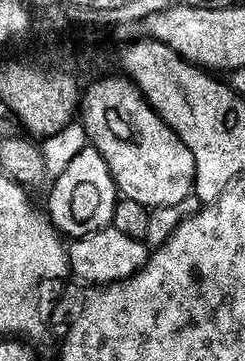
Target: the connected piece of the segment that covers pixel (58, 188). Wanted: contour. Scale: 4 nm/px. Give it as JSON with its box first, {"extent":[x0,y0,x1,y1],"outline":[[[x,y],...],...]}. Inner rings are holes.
{"extent":[48,145,120,240],"outline":[[[88,145],[80,157],[74,158],[72,165],[68,165],[68,169],[64,169],[64,173],[53,180],[49,191],[48,218],[63,236],[71,235],[71,240],[89,239],[114,222],[114,214],[120,202],[118,186],[108,169],[108,161],[100,157],[95,147]]]}

